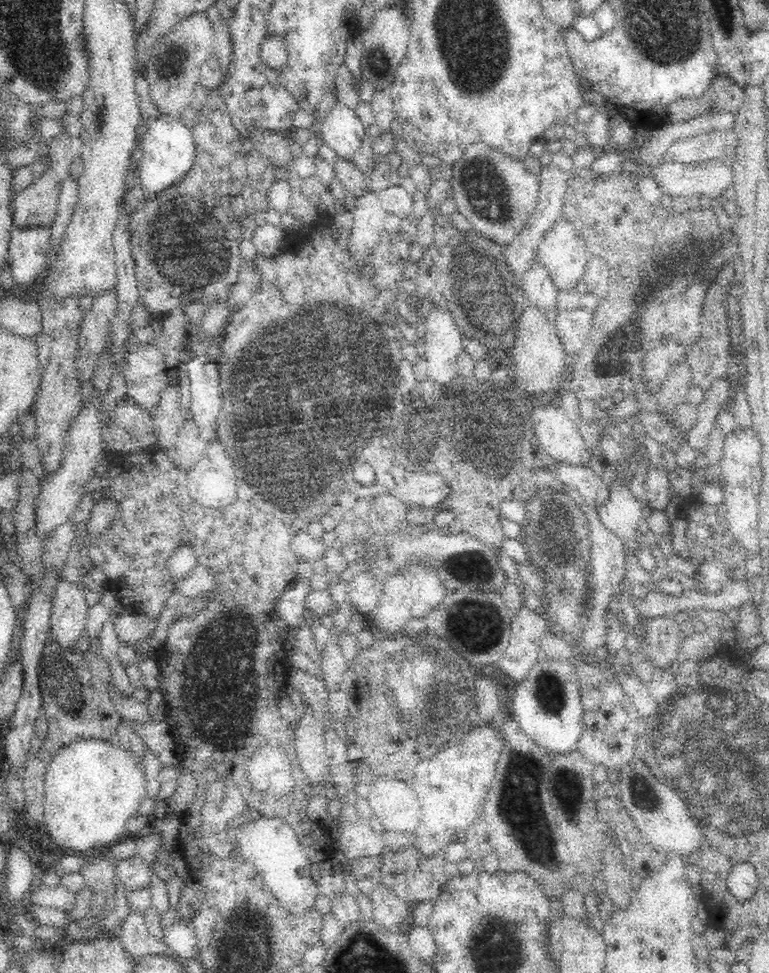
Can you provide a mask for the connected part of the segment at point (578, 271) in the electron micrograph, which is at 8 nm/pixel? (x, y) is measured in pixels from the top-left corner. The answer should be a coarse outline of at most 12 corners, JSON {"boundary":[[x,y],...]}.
{"boundary":[[562,218],[543,238],[536,261],[558,290],[586,272],[589,245]]}

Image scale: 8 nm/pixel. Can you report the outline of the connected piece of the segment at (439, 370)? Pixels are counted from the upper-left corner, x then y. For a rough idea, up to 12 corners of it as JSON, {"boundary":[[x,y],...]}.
{"boundary":[[452,312],[426,315],[430,376],[447,384],[466,353]]}

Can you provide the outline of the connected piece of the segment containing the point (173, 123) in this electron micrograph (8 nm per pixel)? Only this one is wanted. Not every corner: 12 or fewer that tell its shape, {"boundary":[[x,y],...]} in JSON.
{"boundary":[[160,115],[138,144],[144,200],[195,161],[191,126]]}

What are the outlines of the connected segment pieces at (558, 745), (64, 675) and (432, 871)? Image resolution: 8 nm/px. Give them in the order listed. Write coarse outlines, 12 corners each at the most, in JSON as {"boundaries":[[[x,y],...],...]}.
{"boundaries":[[[541,659],[505,710],[551,753],[577,750],[577,669]],[[42,652],[42,715],[23,820],[42,825],[45,775],[70,744],[118,739],[111,669],[92,652]],[[392,854],[382,883],[398,898],[438,900],[446,884],[444,856],[420,860]]]}

